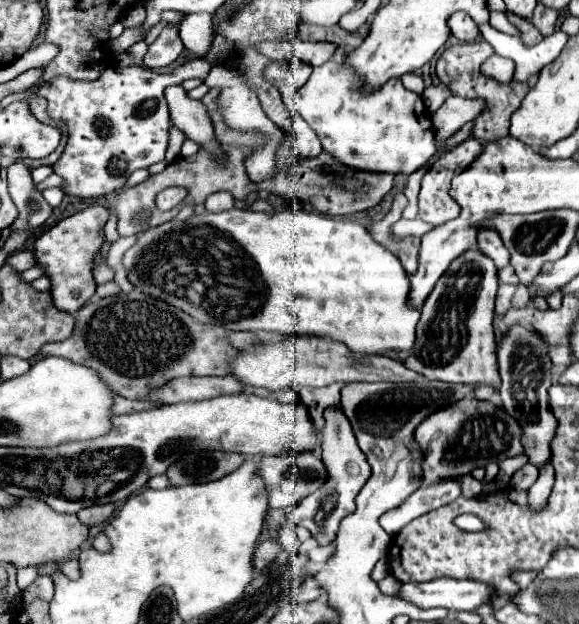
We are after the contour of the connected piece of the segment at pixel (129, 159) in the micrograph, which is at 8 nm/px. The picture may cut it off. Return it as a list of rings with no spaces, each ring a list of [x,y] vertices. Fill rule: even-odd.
[[[192,59],[166,75],[154,73],[154,70],[140,65],[130,65],[130,67],[110,67],[96,81],[74,81],[66,75],[58,75],[52,81],[40,85],[34,91],[34,95],[44,97],[48,101],[48,115],[52,119],[60,119],[68,125],[68,145],[54,165],[54,173],[64,177],[66,181],[62,191],[66,195],[82,199],[96,199],[122,187],[136,169],[146,169],[152,163],[164,161],[164,153],[168,147],[168,131],[172,127],[164,99],[164,89],[168,85],[180,85],[184,77],[206,79],[208,71],[210,65],[204,59]]]

